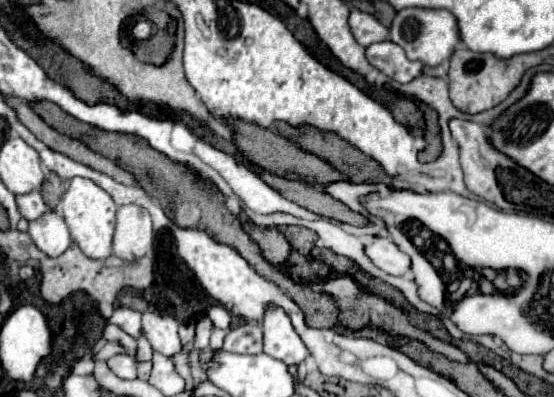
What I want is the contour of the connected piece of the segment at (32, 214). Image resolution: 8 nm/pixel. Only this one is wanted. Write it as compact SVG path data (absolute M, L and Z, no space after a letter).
M38 190L24 194L24 196L18 196L16 200L18 200L18 210L26 220L38 220L48 210L48 206L44 204Z

